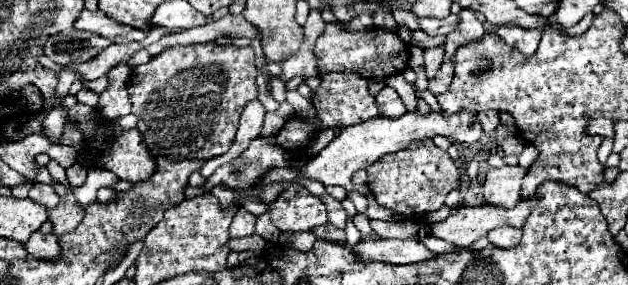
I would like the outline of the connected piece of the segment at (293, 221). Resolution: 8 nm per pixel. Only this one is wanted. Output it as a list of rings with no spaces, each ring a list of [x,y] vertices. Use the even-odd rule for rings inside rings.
[[[293,183],[275,205],[269,205],[269,215],[279,231],[311,231],[327,223],[327,209],[321,199],[299,183]]]

